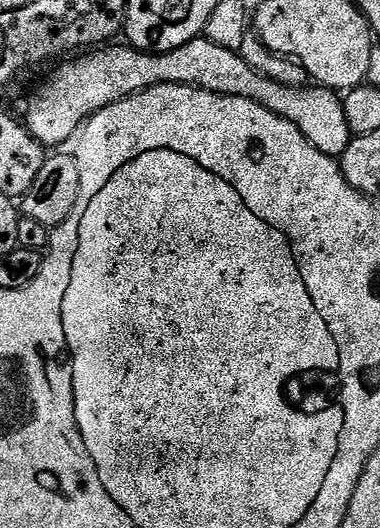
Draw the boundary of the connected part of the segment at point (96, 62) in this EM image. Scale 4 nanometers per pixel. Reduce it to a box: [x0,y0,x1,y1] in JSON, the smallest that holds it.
[23,35,351,159]

